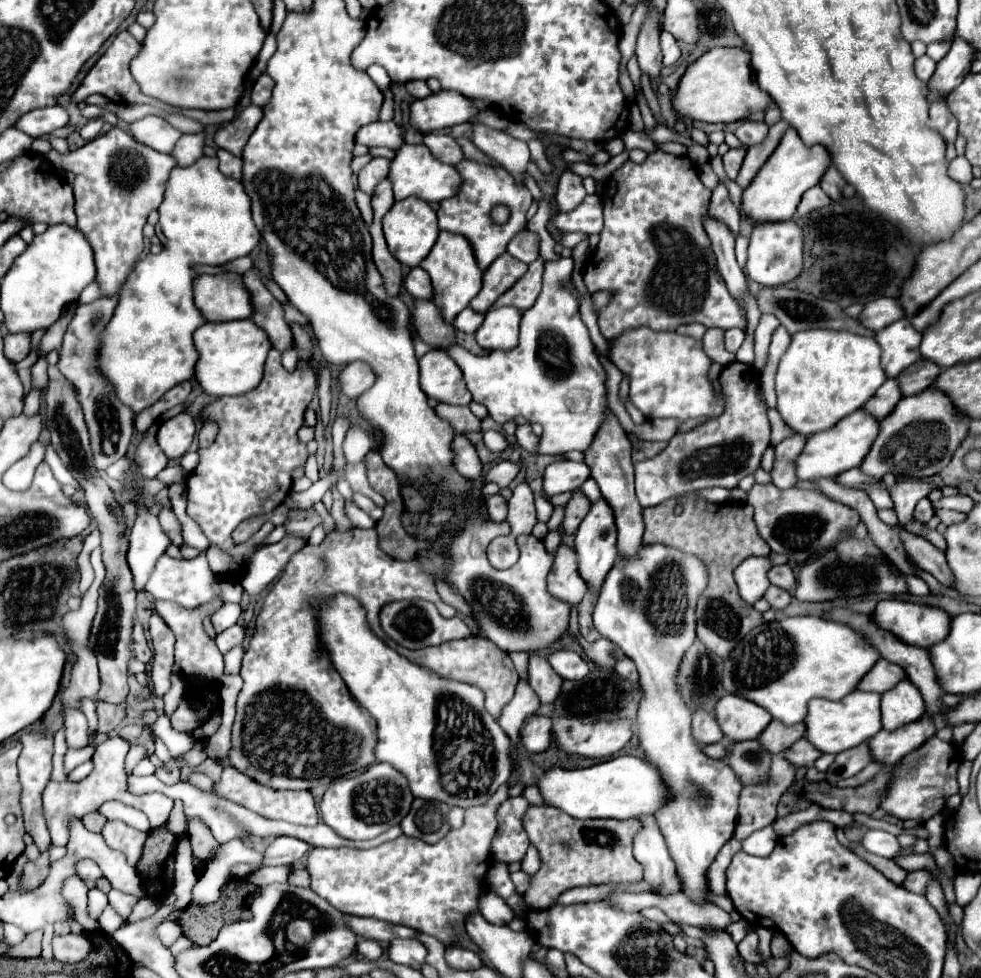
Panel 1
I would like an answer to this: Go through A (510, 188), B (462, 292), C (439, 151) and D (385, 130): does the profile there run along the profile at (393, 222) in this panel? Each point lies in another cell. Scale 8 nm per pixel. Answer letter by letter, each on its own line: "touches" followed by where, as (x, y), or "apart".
A: touches (437, 219)
B: touches (430, 249)
C: apart
D: apart

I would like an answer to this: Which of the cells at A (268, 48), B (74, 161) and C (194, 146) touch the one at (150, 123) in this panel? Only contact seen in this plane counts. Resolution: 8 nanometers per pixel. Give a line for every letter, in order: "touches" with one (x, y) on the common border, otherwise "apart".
A: apart
B: touches (145, 144)
C: touches (175, 144)

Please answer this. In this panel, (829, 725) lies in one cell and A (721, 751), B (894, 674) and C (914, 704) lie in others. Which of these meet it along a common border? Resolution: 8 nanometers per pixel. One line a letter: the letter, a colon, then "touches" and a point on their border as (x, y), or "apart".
A: apart
B: touches (868, 691)
C: touches (880, 712)

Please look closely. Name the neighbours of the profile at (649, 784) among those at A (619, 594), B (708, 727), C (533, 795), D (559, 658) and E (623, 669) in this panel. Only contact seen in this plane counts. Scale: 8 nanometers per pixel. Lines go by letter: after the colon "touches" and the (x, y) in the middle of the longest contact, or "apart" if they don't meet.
A: touches (662, 780)
B: apart
C: touches (541, 794)
D: apart
E: apart

